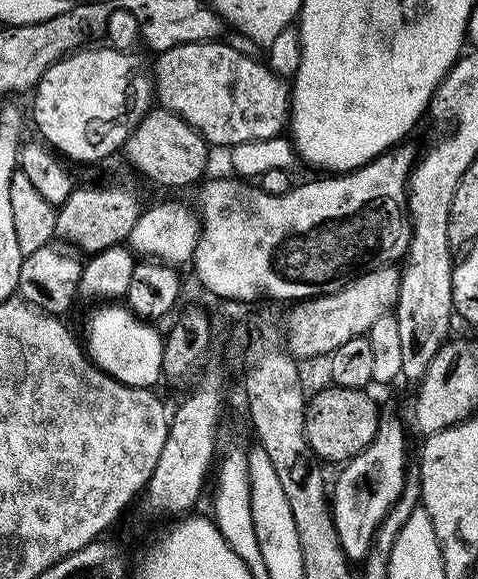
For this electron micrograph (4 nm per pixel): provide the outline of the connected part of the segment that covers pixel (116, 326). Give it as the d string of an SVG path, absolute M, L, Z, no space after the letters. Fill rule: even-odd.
M103 304L100 310L91 314L87 322L85 350L92 362L111 378L126 386L154 387L155 381L163 374L162 333L154 330L150 321L138 317L123 304Z

